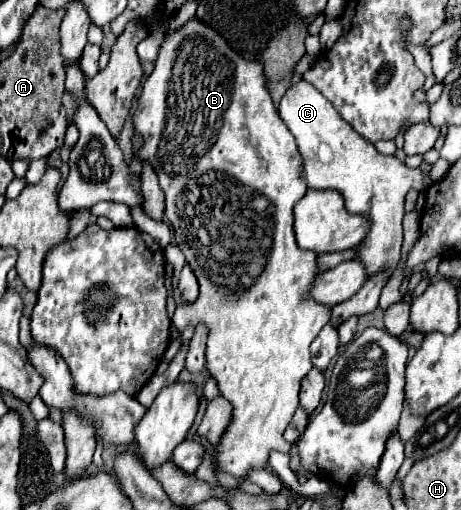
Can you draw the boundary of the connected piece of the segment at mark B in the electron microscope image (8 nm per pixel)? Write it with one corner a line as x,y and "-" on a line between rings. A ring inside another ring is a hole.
191,18
187,24
183,24
181,28
173,30
173,32
165,32
165,38
161,42
161,48
159,48
159,54
155,60
155,70
151,72
151,76
143,84
139,108
135,110
133,124
135,124
135,132
141,134
145,140
143,148
139,150
139,160
147,160
159,176
159,184
165,192
165,202
167,202
167,220
173,226
175,244
185,254
185,260
193,268
193,272
199,280
199,286
201,286
201,292
199,292
199,298
195,304
181,306
175,310
173,324
177,330
183,330
187,324
197,326
201,320
203,320
203,324
207,324
209,334
205,369
210,376
215,378
223,398
227,398
233,404
233,420
231,420
231,424
229,424
229,428
223,434
223,440
219,444
217,466
223,472
233,474
235,478
245,478
249,468
263,468
267,464
269,452
273,448
279,452
289,452
291,444
283,440
283,430
287,428
295,408
299,406
301,380
311,370
309,344
319,334
319,330
331,320
331,308
323,306
311,298
311,284
315,284
315,278
321,274
317,254
309,252
309,250
301,250
297,246
295,234
293,234
293,206
307,192
305,184
299,180
301,158
299,158
299,152
295,146
295,138
291,136
287,126
281,122
281,118
273,106
273,100
267,92
267,78
265,78
263,66
247,62
245,58
235,54
235,50
231,50
227,40
217,30
213,30
211,26
207,26
205,22
201,22
197,18

